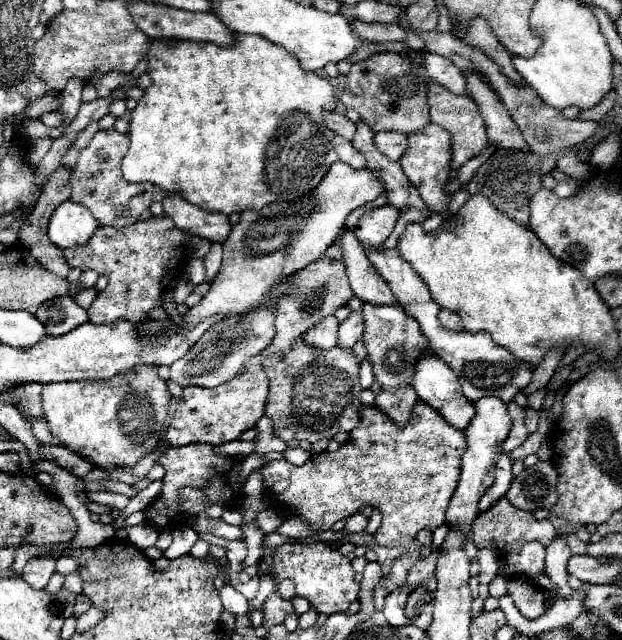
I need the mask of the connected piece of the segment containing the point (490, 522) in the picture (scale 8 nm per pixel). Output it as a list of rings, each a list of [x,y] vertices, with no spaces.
[[[506,496],[494,502],[486,512],[480,512],[472,530],[472,542],[476,544],[476,548],[490,548],[498,558],[504,558],[510,552],[518,552],[526,542],[542,542],[542,546],[546,548],[558,536],[562,534],[558,534],[550,520],[536,520],[530,512],[514,508]]]

